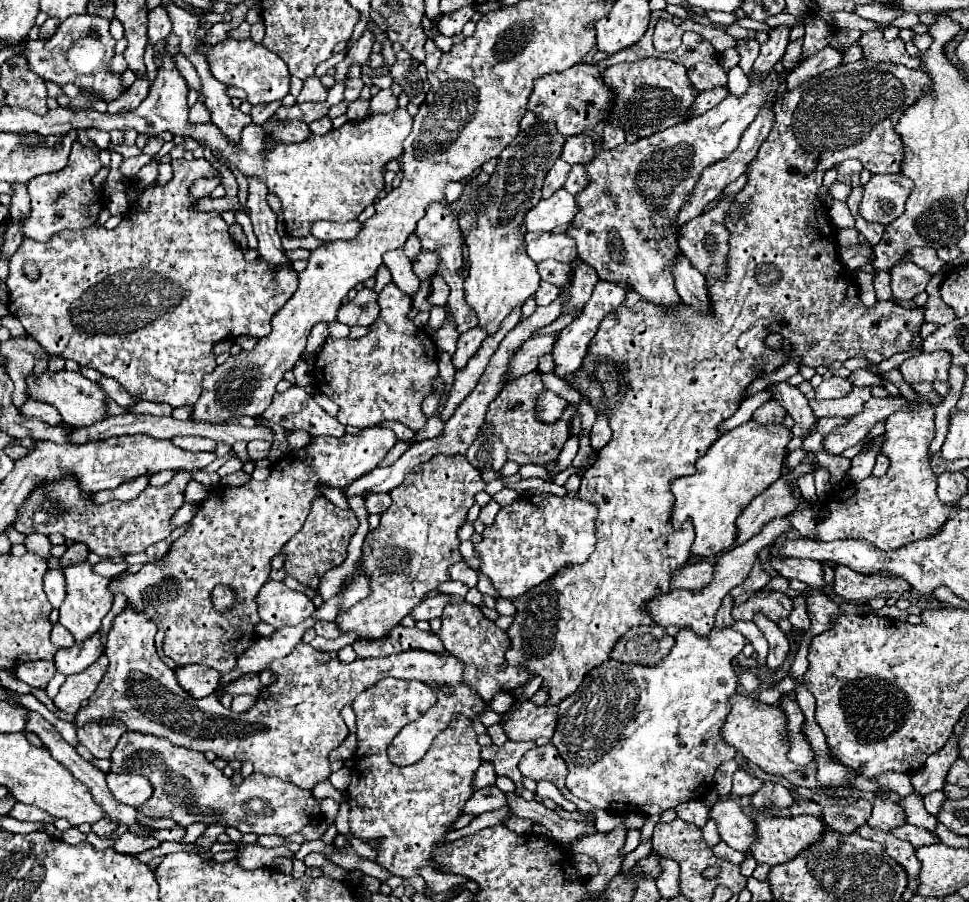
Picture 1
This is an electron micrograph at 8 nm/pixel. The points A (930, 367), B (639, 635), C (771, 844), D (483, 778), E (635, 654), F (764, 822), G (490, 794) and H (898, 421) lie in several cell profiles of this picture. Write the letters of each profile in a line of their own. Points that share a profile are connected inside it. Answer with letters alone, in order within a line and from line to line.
A
B E
C F
D
G
H

